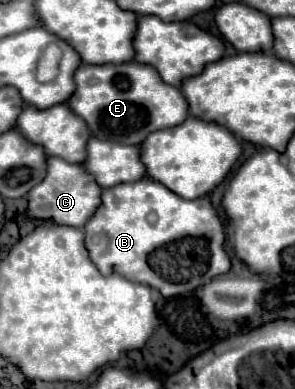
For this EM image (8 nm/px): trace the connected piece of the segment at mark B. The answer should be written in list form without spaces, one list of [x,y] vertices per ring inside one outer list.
[[[150,178],[102,190],[102,204],[86,222],[84,234],[84,244],[90,254],[90,260],[104,276],[120,274],[126,280],[146,284],[158,290],[162,296],[178,296],[192,292],[198,286],[210,282],[214,276],[226,274],[230,270],[230,258],[224,252],[224,226],[212,204],[202,198],[184,200]]]

